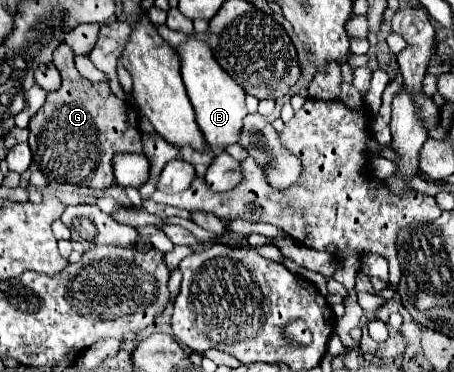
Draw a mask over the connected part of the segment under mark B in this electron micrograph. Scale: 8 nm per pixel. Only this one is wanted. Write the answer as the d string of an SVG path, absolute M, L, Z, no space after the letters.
M195 37L189 38L179 50L182 58L182 78L188 90L188 98L196 110L196 122L204 136L204 142L212 148L226 148L238 142L238 134L242 130L242 120L248 114L244 106L244 90L224 74L224 70L214 60L208 44Z

